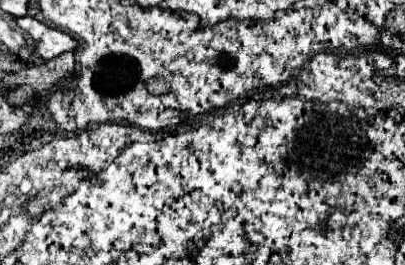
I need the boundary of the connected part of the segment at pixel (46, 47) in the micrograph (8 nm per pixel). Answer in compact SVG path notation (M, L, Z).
M31 16L17 18L17 26L33 38L35 52L43 60L57 58L59 54L63 54L67 50L73 50L77 46L75 40L67 32L57 30L57 28L51 28L51 26L43 24L43 22L39 22L39 20L31 18Z

